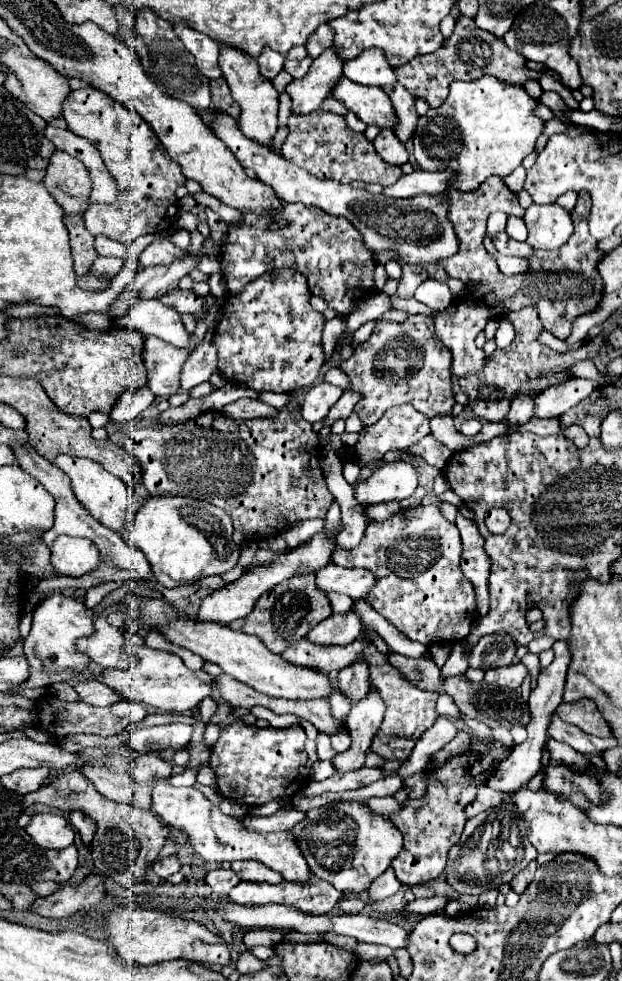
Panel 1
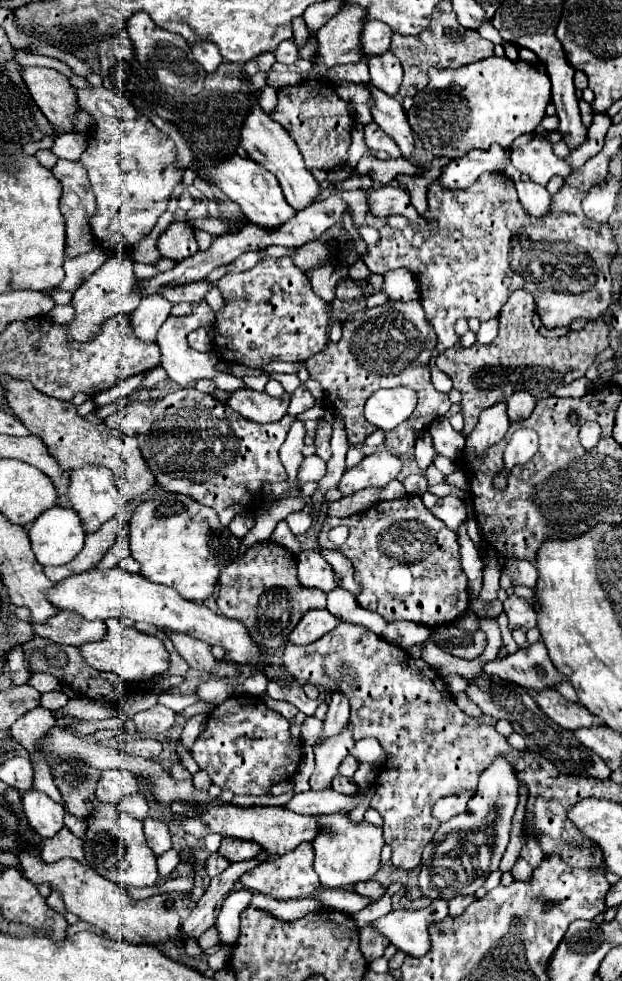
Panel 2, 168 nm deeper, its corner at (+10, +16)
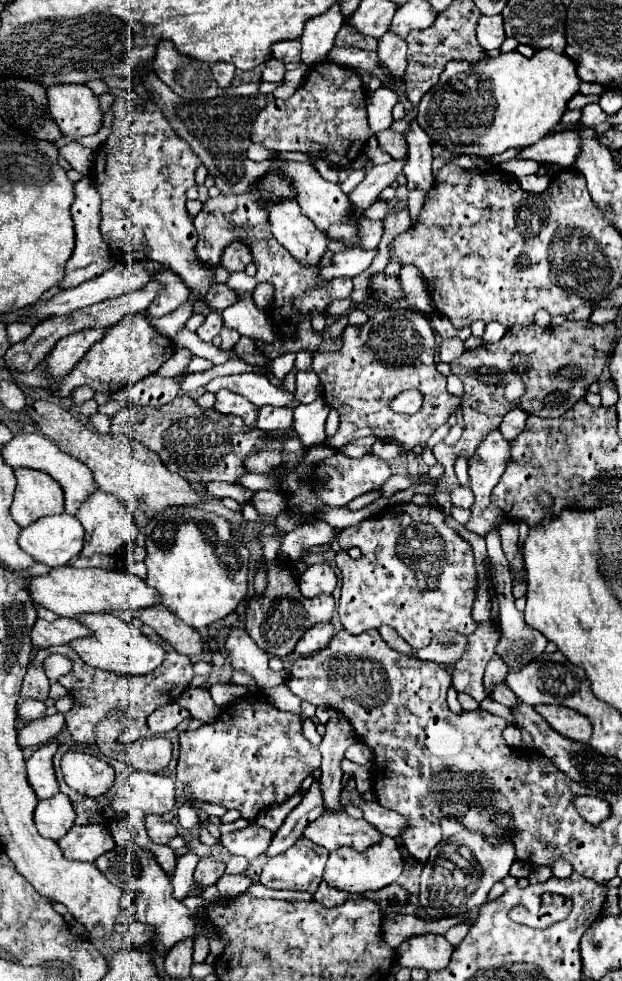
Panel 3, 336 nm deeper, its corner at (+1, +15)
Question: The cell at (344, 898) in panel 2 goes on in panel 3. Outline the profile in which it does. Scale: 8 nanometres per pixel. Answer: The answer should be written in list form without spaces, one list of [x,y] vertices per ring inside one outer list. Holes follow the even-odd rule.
[[[325,881],[319,885],[317,893],[313,895],[313,899],[325,907],[337,907],[337,905],[343,905],[345,903],[345,897],[349,893],[339,893],[339,889],[331,889],[329,885],[325,885]]]

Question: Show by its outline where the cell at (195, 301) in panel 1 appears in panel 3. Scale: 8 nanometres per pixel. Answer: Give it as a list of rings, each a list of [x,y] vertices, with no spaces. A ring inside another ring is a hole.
[[[217,285],[207,293],[207,305],[211,305],[215,311],[223,311],[225,307],[239,301],[239,293],[235,289],[229,289],[227,285]]]

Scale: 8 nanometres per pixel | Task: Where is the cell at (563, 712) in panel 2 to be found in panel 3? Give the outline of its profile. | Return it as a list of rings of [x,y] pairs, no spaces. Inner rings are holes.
[[[537,705],[535,711],[559,735],[563,735],[563,737],[567,737],[571,741],[579,741],[579,743],[587,743],[589,741],[591,723],[581,713],[573,713],[573,709],[567,709],[567,707],[561,707],[561,705],[559,707],[557,705]]]

